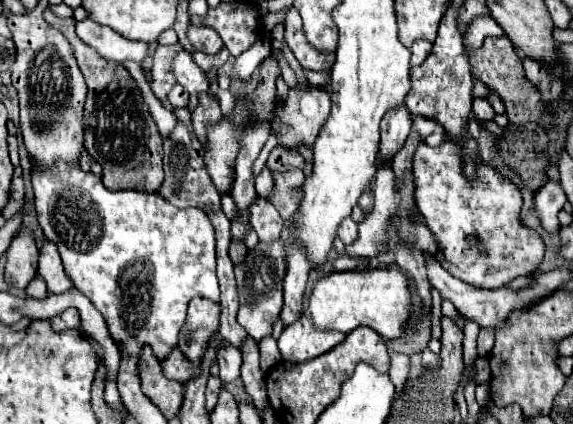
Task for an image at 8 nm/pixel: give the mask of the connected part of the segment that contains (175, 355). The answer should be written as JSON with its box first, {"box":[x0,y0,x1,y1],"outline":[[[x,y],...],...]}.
{"box":[162,347,200,383],"outline":[[[172,347],[172,351],[166,355],[166,359],[162,361],[162,369],[168,379],[176,379],[180,383],[186,383],[200,373],[196,365],[190,365],[190,361],[186,361],[186,355],[178,347]]]}

